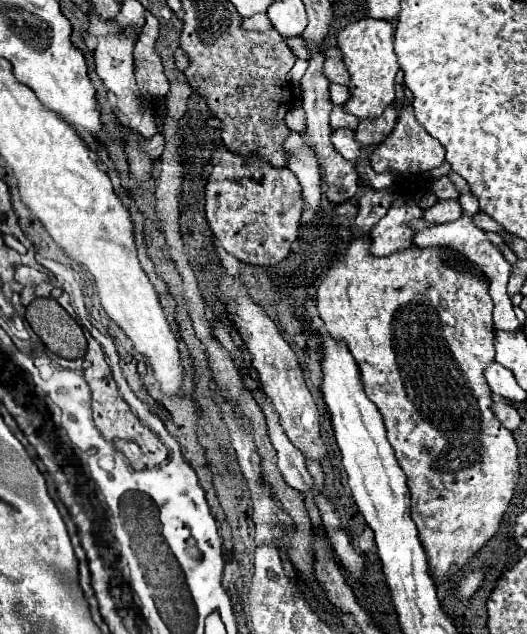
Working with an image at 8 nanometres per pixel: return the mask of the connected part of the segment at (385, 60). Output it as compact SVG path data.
M358 19L344 27L338 33L338 49L342 53L342 61L350 73L350 101L344 103L344 109L358 119L378 119L382 111L394 101L394 77L398 67L398 59L394 53L394 27L384 19Z

